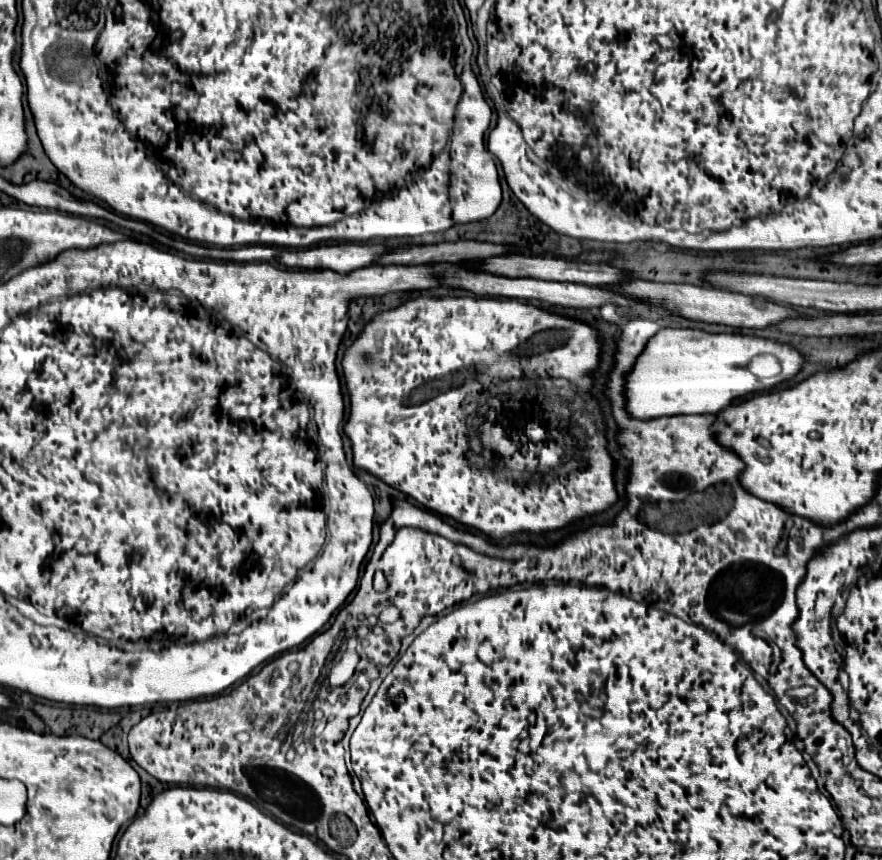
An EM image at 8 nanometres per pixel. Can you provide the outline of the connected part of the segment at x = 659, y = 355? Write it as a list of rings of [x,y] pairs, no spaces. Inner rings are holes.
[[[663,328],[659,336],[653,336],[651,344],[643,350],[643,356],[639,356],[639,362],[631,370],[631,376],[627,376],[627,408],[631,416],[635,418],[657,418],[657,416],[675,416],[675,414],[719,414],[727,406],[731,406],[733,400],[745,398],[749,394],[767,392],[773,390],[777,384],[783,384],[797,376],[805,364],[805,358],[799,350],[795,350],[791,344],[775,342],[769,338],[757,338],[757,336],[743,336],[743,334],[709,334],[703,330],[691,330],[691,328]],[[757,354],[773,354],[781,360],[781,374],[775,378],[759,380],[755,376],[749,376],[749,370],[745,364],[757,356]]]

